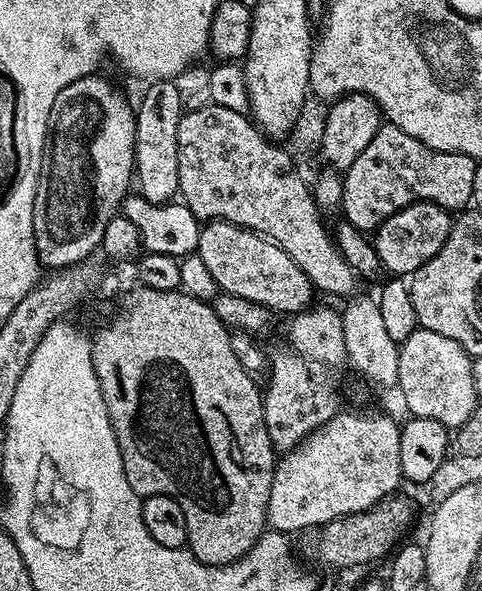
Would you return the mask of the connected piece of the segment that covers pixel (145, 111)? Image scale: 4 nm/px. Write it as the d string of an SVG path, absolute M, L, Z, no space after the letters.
M172 79L154 80L135 104L135 188L152 204L168 204L179 192L179 122L183 109Z

